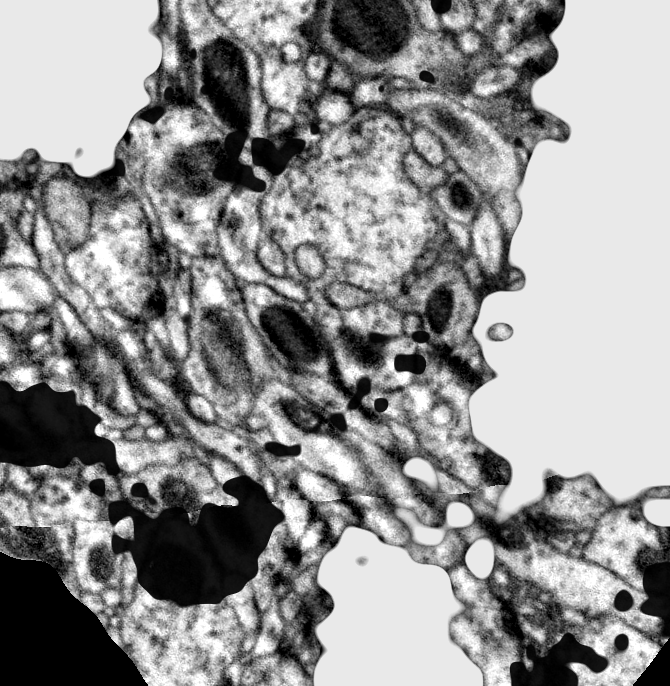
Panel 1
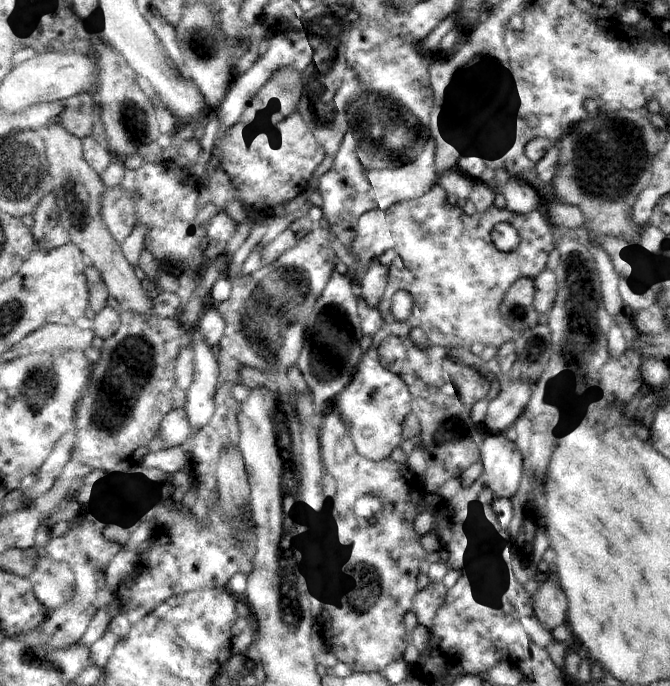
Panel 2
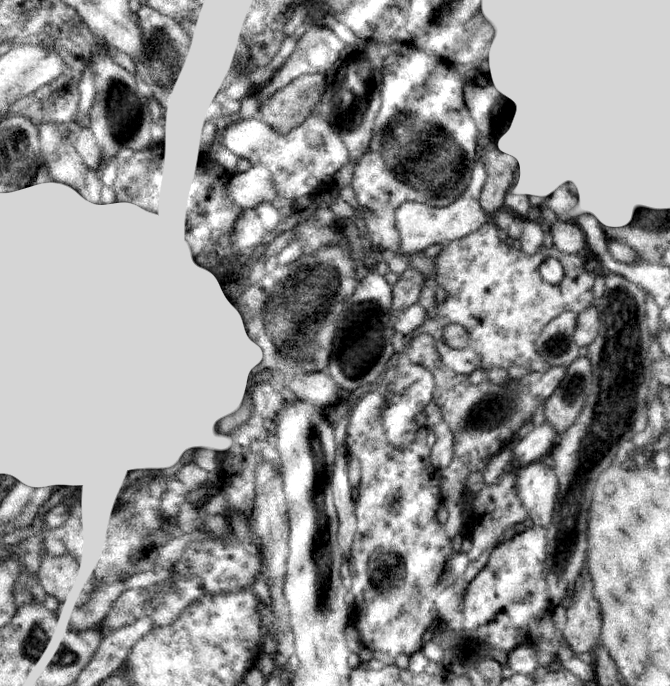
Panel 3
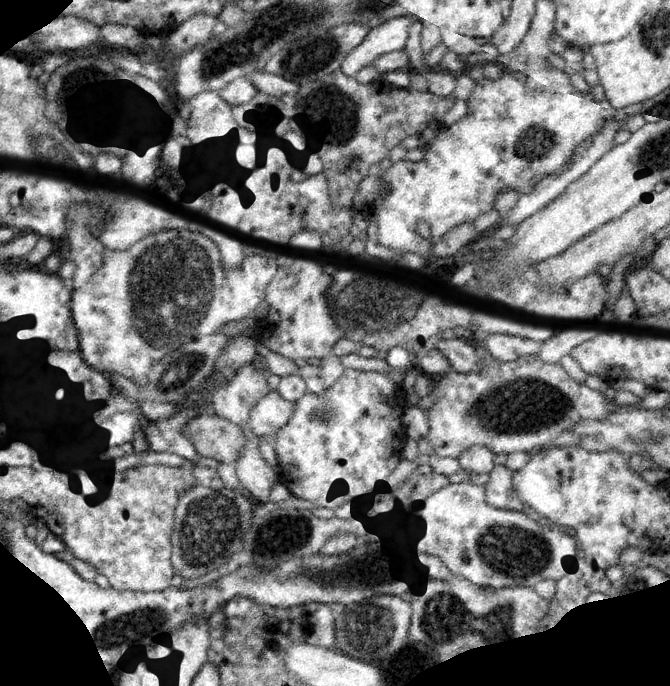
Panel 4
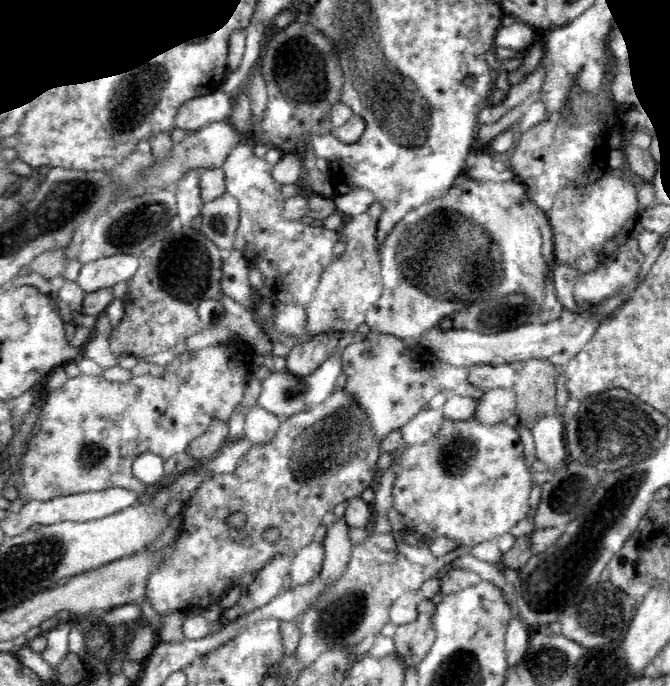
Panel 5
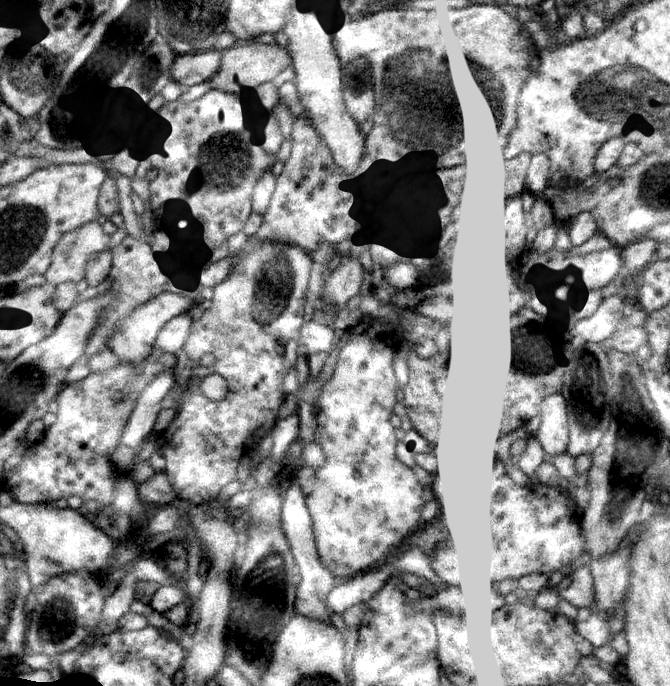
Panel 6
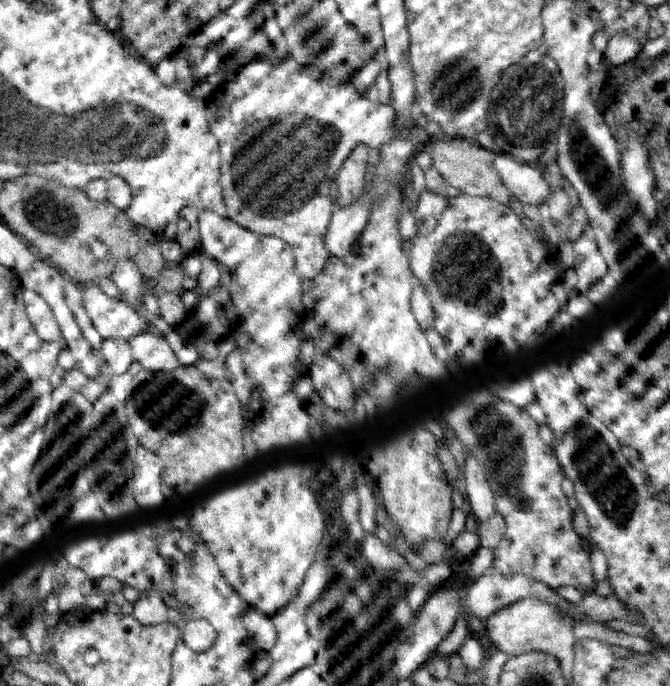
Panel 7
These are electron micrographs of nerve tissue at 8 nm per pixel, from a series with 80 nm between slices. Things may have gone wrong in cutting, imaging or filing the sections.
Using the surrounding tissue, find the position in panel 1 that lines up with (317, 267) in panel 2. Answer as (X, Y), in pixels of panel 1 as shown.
(230, 295)

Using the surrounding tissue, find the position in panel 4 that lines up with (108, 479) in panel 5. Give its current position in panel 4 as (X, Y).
(539, 170)

